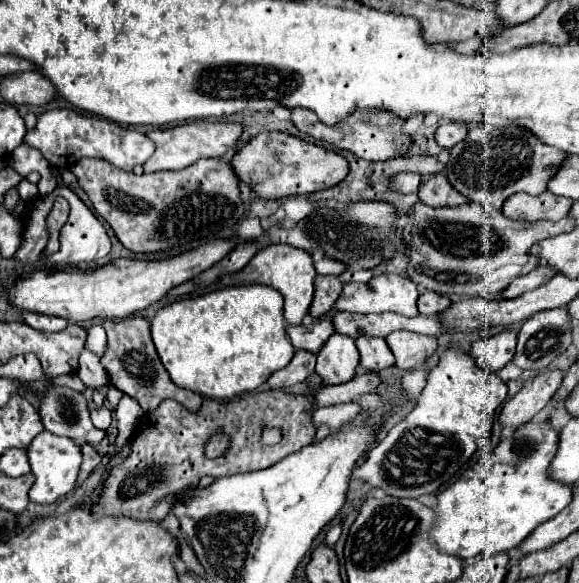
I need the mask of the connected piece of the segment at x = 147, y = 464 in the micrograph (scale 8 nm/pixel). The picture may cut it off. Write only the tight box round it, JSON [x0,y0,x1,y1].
[91,389,315,521]

